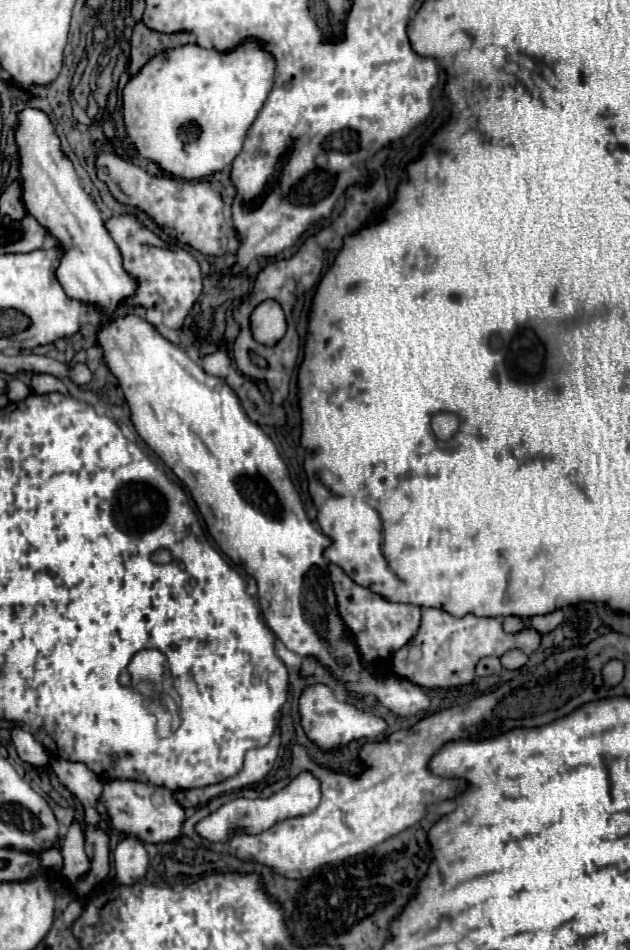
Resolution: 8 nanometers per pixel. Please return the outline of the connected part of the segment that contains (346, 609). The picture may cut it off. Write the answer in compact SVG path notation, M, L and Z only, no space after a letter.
M330 565L330 579L334 583L334 591L338 597L338 609L346 623L346 627L354 633L358 649L364 657L364 661L374 659L386 659L400 647L404 647L420 627L420 607L416 605L404 605L404 603L390 603L382 599L380 595L372 593L366 587L356 585L338 565Z

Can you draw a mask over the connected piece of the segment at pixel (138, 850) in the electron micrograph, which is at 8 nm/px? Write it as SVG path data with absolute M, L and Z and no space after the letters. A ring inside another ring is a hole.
M126 837L114 849L114 865L116 865L116 883L132 885L138 877L146 875L148 855L144 843L136 837Z

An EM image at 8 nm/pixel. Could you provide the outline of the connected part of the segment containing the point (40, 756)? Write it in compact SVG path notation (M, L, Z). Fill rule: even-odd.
M16 727L12 731L12 743L14 743L22 761L26 761L38 769L44 769L44 773L48 771L48 753L44 751L42 743L36 741L28 731Z

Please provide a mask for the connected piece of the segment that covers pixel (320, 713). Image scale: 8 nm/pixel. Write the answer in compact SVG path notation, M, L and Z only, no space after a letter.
M324 684L304 687L304 691L298 699L298 711L300 711L300 723L306 731L306 735L314 743L318 743L318 747L322 747L322 749L334 749L340 743L348 743L348 741L354 741L354 739L376 737L386 729L386 723L380 717L362 713L356 707L338 701L334 697L334 693Z

